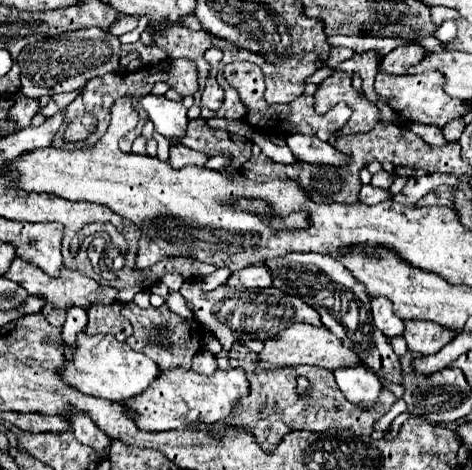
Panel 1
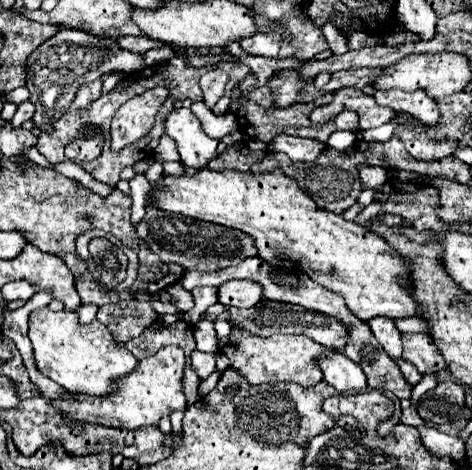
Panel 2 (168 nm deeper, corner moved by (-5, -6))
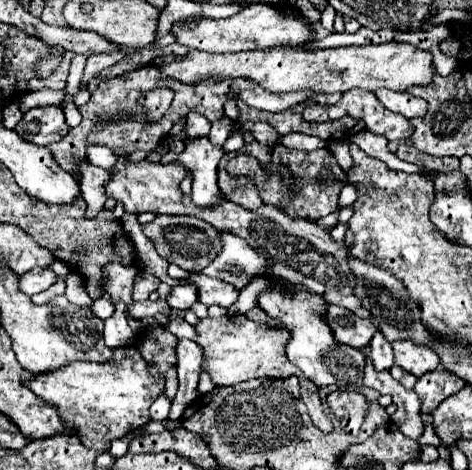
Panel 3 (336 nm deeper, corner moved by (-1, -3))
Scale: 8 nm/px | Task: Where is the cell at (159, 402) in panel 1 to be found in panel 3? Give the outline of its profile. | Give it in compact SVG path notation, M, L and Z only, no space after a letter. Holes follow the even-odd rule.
M119 347L109 363L71 363L51 373L37 375L27 383L41 399L51 401L67 421L75 425L85 447L107 451L113 439L149 423L151 403L165 391L165 379L153 377L147 371L147 361L133 347Z

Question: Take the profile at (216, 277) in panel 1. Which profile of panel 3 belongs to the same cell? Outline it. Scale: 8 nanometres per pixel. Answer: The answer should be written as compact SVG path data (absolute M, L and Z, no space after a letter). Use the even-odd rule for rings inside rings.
M175 285L173 289L171 289L171 293L169 293L169 297L167 297L167 301L169 301L169 305L173 307L173 309L187 309L187 307L191 307L195 301L197 301L197 295L199 291L195 289L195 285Z

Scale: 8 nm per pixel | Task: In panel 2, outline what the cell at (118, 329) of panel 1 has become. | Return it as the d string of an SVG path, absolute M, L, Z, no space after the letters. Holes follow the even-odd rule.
M121 300L117 304L101 306L97 320L109 328L115 340L127 342L151 326L157 320L157 312L149 302Z

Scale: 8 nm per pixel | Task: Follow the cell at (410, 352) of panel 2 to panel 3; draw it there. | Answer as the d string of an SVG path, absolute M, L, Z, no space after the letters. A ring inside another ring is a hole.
M393 341L395 351L395 365L403 367L405 371L421 377L439 367L439 355L427 345L415 345L413 341Z

